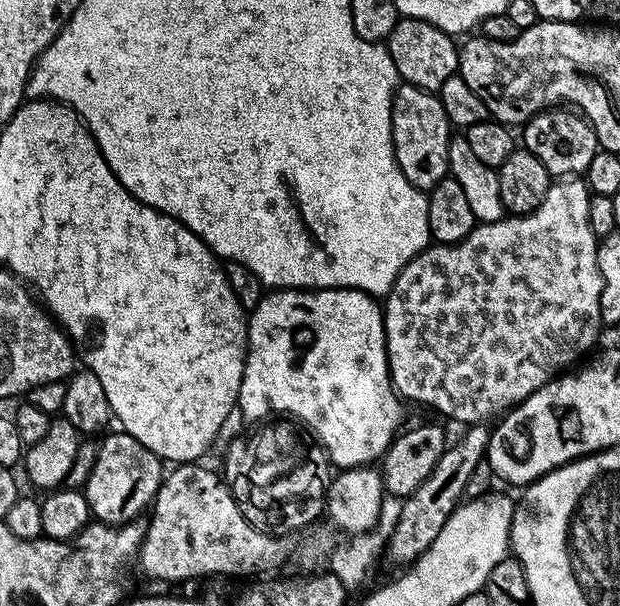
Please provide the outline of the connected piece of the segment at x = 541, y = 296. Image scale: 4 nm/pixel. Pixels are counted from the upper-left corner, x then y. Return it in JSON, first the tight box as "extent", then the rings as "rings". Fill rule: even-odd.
{"extent":[382,180,604,426],"rings":[[[553,180],[548,186],[542,203],[532,213],[508,215],[502,221],[477,224],[476,228],[470,230],[462,240],[455,241],[452,245],[429,244],[428,248],[420,252],[396,276],[392,289],[383,298],[382,312],[384,342],[388,352],[388,374],[392,377],[392,388],[400,394],[401,398],[409,402],[417,401],[420,405],[429,405],[430,408],[437,409],[442,416],[449,417],[452,421],[464,421],[465,426],[475,425],[487,422],[489,420],[487,417],[495,418],[519,405],[553,377],[563,374],[569,367],[577,364],[576,357],[582,356],[595,343],[596,336],[599,335],[600,329],[602,330],[600,296],[604,284],[596,262],[598,238],[596,232],[590,227],[589,196],[589,187],[583,180]]]}

